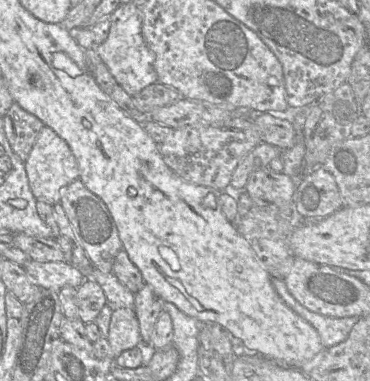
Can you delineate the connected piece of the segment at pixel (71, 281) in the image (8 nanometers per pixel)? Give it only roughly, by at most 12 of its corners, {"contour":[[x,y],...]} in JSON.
{"contour":[[32,260],[22,267],[34,284],[54,291],[86,280],[70,263]]}

